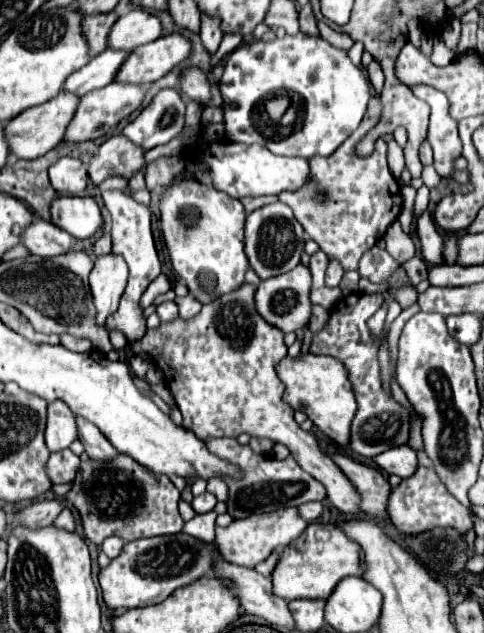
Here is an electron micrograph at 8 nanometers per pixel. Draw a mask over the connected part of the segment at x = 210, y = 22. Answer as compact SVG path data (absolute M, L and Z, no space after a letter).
M200 16L202 24L200 24L200 38L204 42L204 46L214 54L220 46L222 40L222 32L220 32L220 22L216 20L216 16Z

